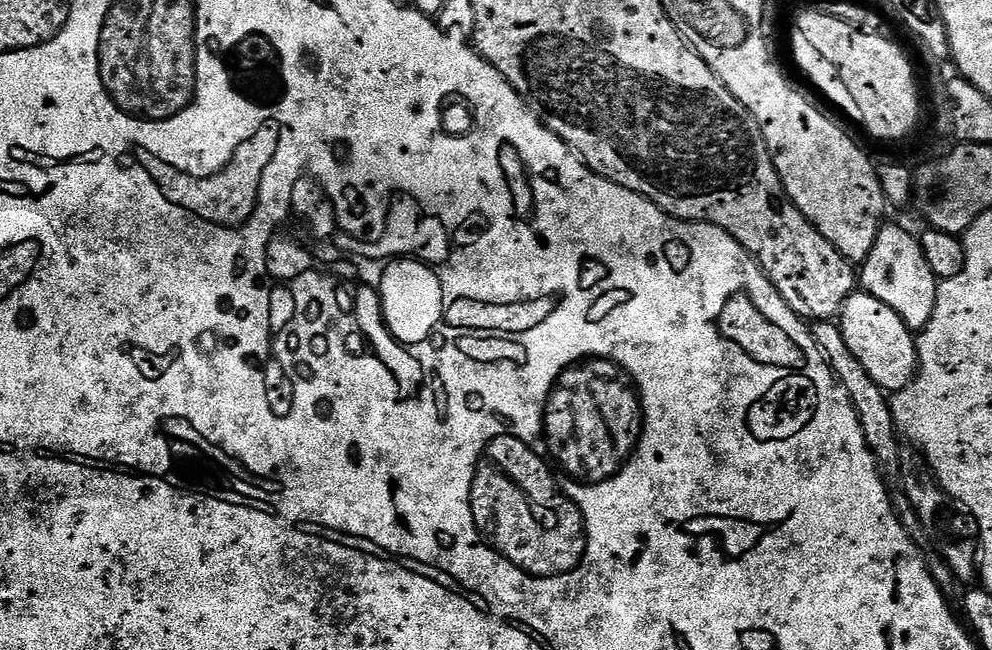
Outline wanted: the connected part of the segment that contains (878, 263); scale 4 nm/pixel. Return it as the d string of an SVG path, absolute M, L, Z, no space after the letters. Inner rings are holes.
M885 223L874 238L874 248L865 258L858 272L858 284L863 291L870 293L878 302L886 302L902 322L913 330L919 330L930 322L936 301L936 275L922 254L922 246L915 235L911 236L900 224Z

